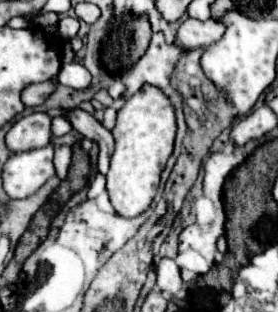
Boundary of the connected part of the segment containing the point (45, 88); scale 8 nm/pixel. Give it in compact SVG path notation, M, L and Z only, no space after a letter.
M44 81L44 83L28 85L28 87L22 91L22 103L24 103L26 107L40 105L40 103L54 91L54 87L56 87L54 81Z

